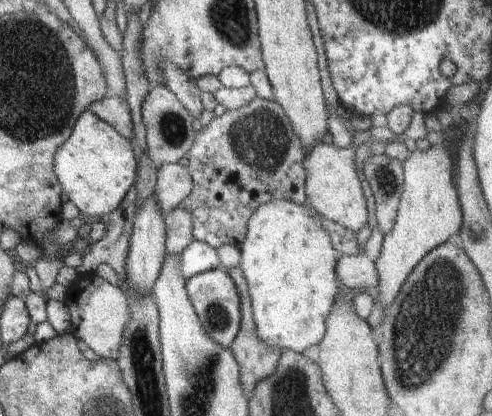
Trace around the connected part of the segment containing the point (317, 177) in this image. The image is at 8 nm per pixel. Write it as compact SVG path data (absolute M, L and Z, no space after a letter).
M320 143L305 153L303 165L306 170L306 198L313 210L356 233L368 224L368 208L354 158L354 145L350 148L338 148L334 143Z

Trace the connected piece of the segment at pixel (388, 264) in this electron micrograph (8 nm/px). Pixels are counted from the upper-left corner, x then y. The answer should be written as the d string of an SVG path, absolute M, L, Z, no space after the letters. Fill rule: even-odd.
M445 143L431 145L428 150L414 149L414 152L410 152L410 156L404 162L401 162L404 184L397 219L394 228L384 235L380 256L378 256L378 260L374 261L376 272L378 272L376 287L379 290L378 296L374 298L374 307L386 310L396 300L396 296L398 296L398 292L406 282L406 278L410 276L410 272L414 270L414 267L422 258L437 246L448 241L452 234L458 234L462 226L462 208L460 208L458 194L456 194L455 179L452 178L454 176L452 168L455 168L455 164L450 158L450 152L446 150L444 145Z

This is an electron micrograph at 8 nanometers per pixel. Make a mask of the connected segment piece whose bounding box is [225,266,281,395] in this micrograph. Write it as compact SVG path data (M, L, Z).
M240 266L236 268L226 268L226 274L232 278L232 282L236 284L236 290L238 291L238 298L240 298L240 330L236 335L236 338L232 341L231 351L233 352L234 358L240 368L240 382L243 390L250 395L254 386L260 382L260 380L266 380L268 376L272 376L278 366L278 360L281 353L278 350L272 350L268 348L260 338L258 338L258 330L256 330L256 324L254 317L252 316L252 307L250 295L248 294L248 283L240 270Z

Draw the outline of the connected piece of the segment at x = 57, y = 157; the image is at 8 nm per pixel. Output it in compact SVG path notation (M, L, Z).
M90 110L80 115L70 136L54 154L54 174L60 188L84 216L105 219L107 214L116 210L134 186L138 168L130 141Z

